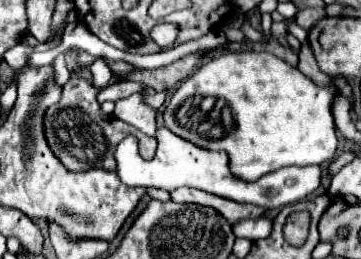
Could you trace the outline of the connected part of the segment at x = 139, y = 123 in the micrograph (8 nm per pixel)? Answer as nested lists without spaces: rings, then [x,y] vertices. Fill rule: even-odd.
[[[140,92],[118,100],[114,116],[124,120],[126,124],[132,124],[134,128],[138,128],[148,136],[156,134],[156,110],[146,104],[144,94]]]

